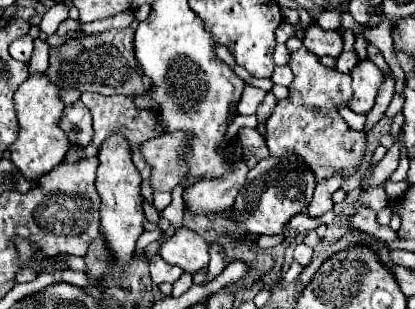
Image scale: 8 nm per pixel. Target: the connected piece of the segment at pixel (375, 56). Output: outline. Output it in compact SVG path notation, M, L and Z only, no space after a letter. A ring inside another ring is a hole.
M370 44L367 48L367 56L370 61L372 61L374 64L376 64L384 74L388 74L389 76L392 76L392 78L395 77L389 67L389 65L386 63L381 51L375 47L374 45Z

